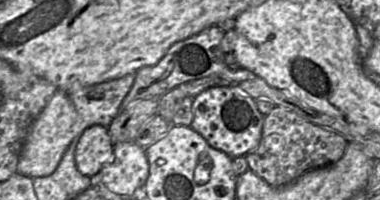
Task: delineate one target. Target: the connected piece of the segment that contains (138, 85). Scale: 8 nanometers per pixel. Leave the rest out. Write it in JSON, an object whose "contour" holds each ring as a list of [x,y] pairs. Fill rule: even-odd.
{"contour":[[[211,25],[184,40],[175,42],[167,50],[161,60],[152,66],[139,69],[135,74],[134,83],[122,101],[120,111],[135,101],[142,99],[159,99],[167,91],[190,81],[218,76],[237,85],[240,82],[256,77],[255,73],[245,68],[231,68],[224,61],[224,53],[220,44],[225,32],[217,25]]]}

